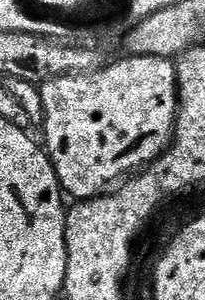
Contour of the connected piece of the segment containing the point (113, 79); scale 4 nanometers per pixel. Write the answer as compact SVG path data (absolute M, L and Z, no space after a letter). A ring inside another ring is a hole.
M128 55L126 59L116 64L108 63L95 72L58 76L39 85L41 102L45 102L41 140L60 186L72 201L92 200L94 196L104 195L109 186L154 164L171 142L175 115L179 113L174 63L166 56Z

